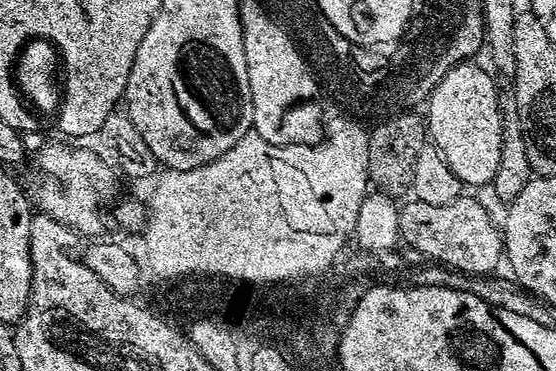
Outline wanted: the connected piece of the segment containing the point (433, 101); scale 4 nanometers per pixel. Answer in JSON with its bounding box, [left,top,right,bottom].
[427,61,501,189]

